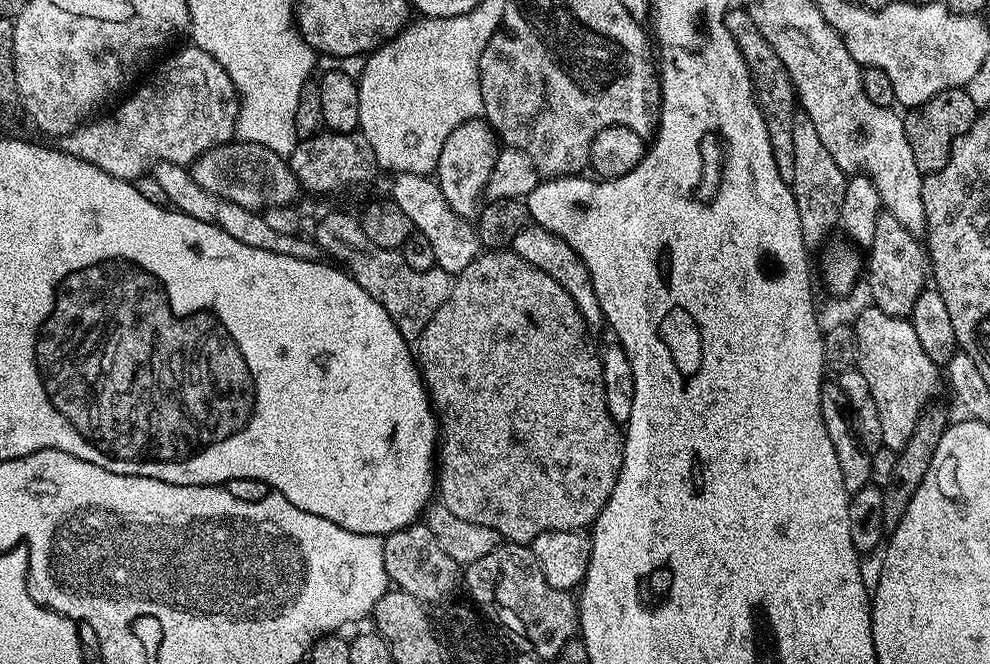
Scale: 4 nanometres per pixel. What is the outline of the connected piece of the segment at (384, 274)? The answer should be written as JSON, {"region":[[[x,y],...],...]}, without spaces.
{"region":[[[348,212],[326,213],[316,224],[314,241],[320,247],[321,253],[330,255],[327,257],[346,266],[347,271],[357,280],[364,282],[367,281],[367,276],[372,276],[372,297],[388,311],[394,326],[398,326],[398,330],[409,342],[420,339],[422,330],[426,330],[426,322],[430,322],[430,318],[438,314],[438,306],[446,302],[452,289],[453,273],[437,267],[419,272],[406,266],[399,251],[374,246],[374,242],[370,242],[370,238],[362,234],[359,219]]]}

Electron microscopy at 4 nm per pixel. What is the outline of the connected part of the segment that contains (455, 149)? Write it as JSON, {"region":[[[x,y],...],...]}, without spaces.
{"region":[[[483,118],[468,120],[455,128],[446,138],[446,142],[442,142],[442,154],[436,163],[434,176],[446,202],[450,202],[454,214],[465,218],[477,215],[482,204],[482,195],[488,187],[490,174],[496,165],[497,151],[498,137],[488,125],[488,121]]]}

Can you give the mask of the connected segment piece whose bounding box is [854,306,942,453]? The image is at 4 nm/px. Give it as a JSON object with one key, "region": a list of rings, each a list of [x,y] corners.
{"region":[[[875,306],[867,307],[854,319],[858,338],[856,369],[865,376],[870,386],[872,401],[882,421],[884,447],[898,453],[906,442],[910,442],[910,434],[914,434],[918,418],[933,403],[931,400],[935,398],[940,384],[942,388],[942,368],[922,350],[908,318],[891,316]]]}

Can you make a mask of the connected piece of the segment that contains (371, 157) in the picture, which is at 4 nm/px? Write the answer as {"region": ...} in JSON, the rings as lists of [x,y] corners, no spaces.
{"region":[[[321,130],[314,136],[305,136],[296,145],[290,157],[292,172],[296,175],[301,189],[307,192],[340,192],[343,188],[352,188],[355,184],[364,184],[375,172],[378,172],[376,155],[370,150],[370,142],[359,130],[355,132],[329,132]]]}

